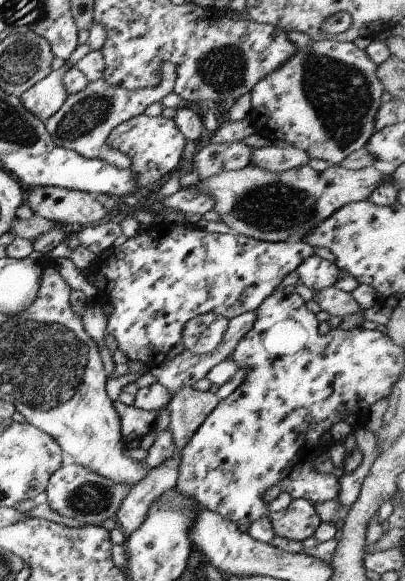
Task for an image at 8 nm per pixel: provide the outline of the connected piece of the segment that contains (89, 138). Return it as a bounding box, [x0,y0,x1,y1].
[44,78,171,170]

